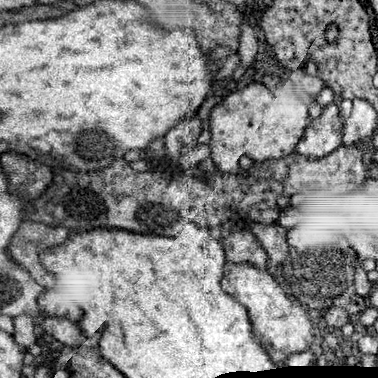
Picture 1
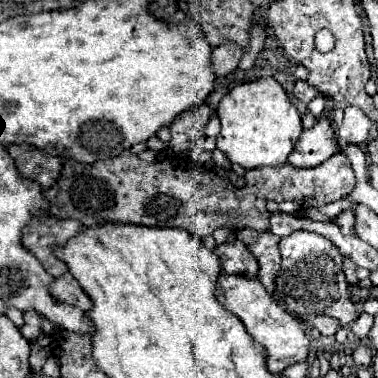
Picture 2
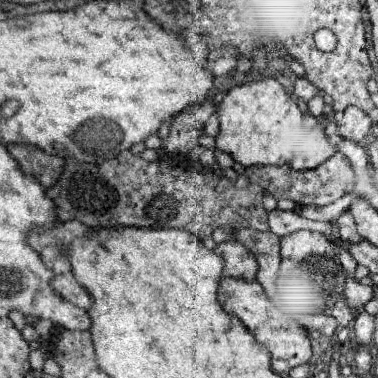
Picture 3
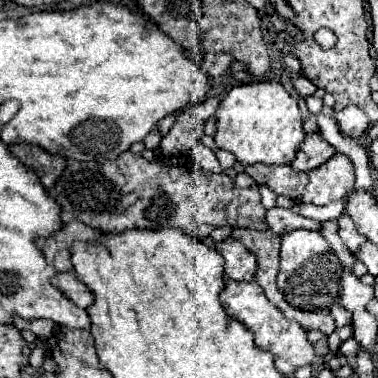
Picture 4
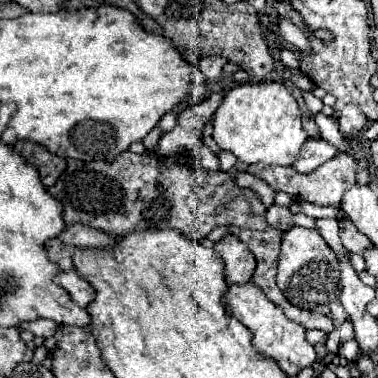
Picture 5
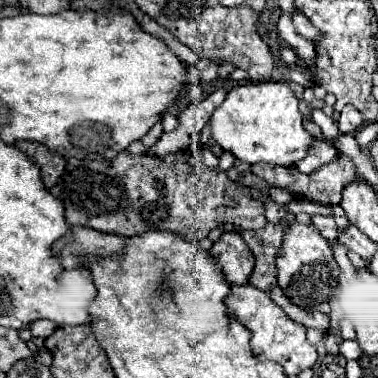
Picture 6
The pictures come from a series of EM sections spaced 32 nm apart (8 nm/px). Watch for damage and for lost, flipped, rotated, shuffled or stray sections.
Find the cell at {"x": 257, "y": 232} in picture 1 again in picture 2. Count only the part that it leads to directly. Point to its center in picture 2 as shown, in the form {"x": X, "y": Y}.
{"x": 265, "y": 247}

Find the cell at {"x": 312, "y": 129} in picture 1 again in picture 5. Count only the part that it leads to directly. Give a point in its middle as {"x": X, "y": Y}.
{"x": 317, "y": 151}

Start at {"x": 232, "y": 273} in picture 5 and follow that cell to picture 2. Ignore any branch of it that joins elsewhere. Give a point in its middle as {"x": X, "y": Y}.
{"x": 236, "y": 259}

